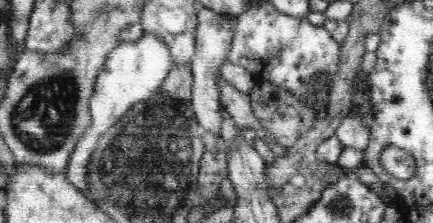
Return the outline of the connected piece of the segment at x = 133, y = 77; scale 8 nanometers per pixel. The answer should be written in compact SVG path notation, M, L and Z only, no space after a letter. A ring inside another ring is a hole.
M144 31L140 39L132 42L122 41L118 47L109 52L104 67L100 69L94 95L90 102L92 125L87 133L78 141L74 153L70 157L70 165L67 167L66 179L89 199L89 188L85 185L85 172L88 171L88 163L92 159L93 151L96 151L96 143L121 119L122 115L136 103L151 99L156 91L167 79L169 72L174 68L171 52L162 36L154 32Z

